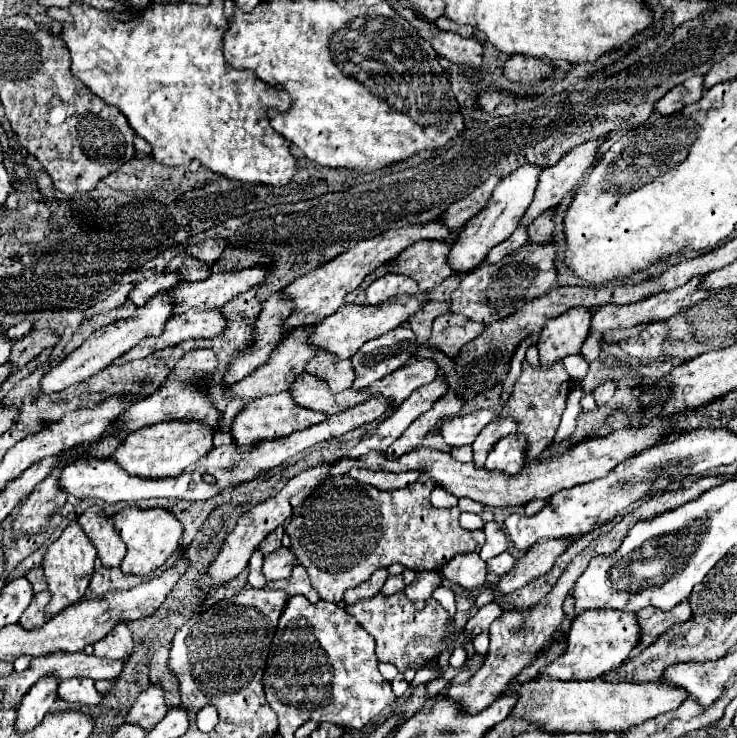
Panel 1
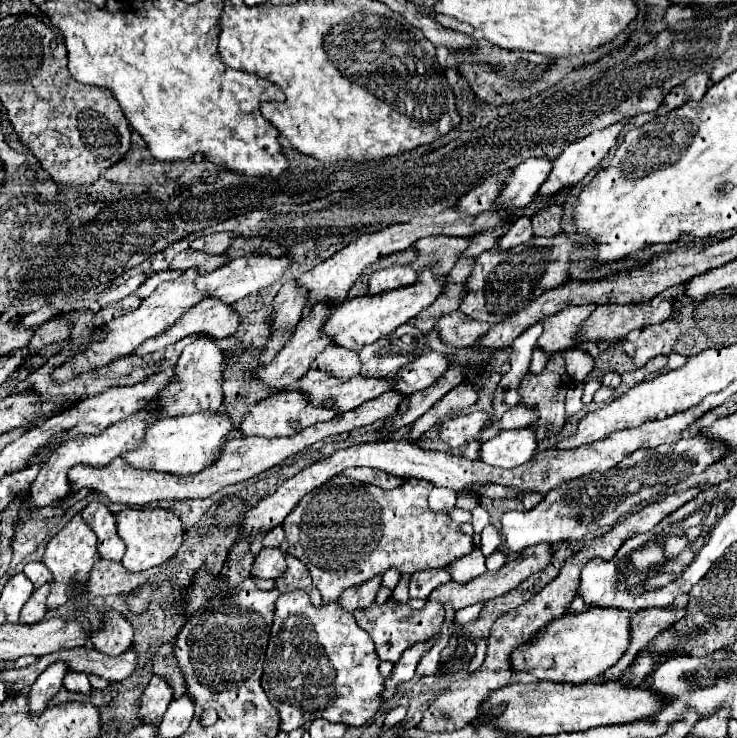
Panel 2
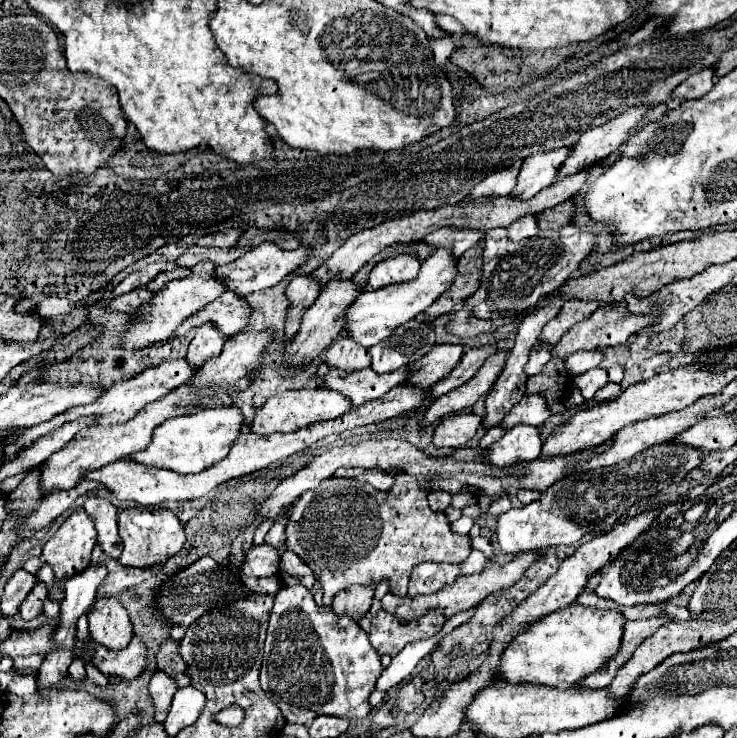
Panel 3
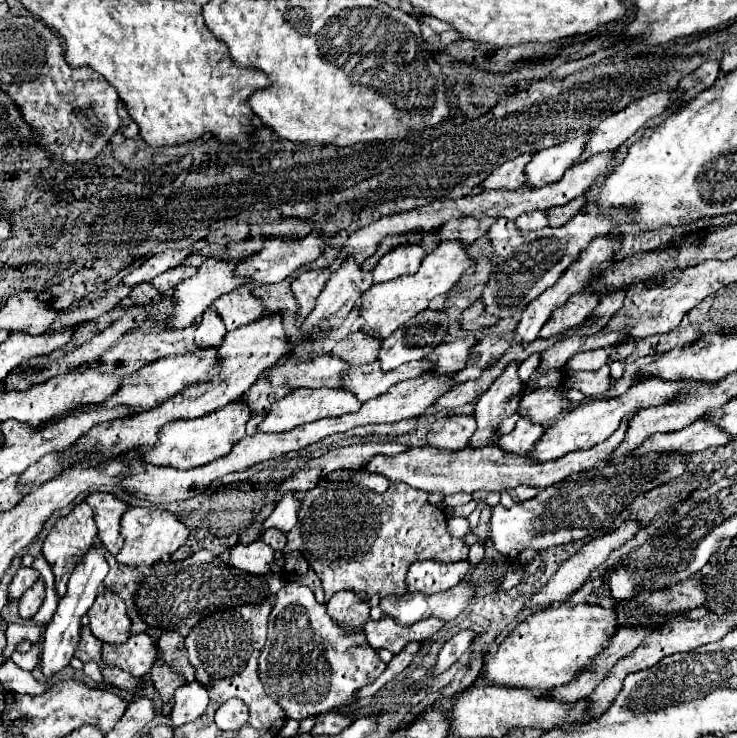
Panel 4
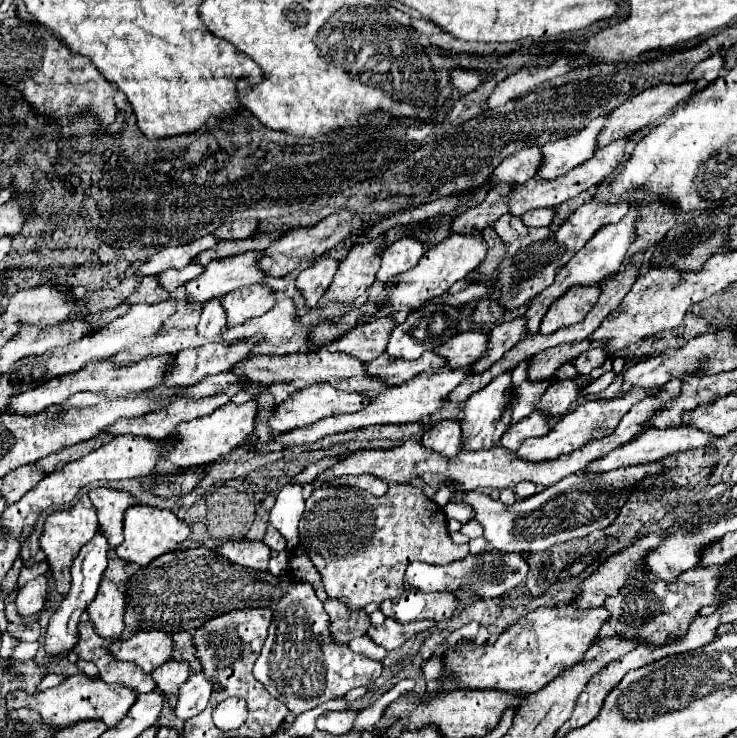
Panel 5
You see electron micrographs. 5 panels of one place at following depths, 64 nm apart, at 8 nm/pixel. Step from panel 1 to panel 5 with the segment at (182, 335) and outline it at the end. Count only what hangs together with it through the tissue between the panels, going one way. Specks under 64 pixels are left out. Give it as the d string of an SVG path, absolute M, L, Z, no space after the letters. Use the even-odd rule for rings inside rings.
M262 284L232 290L222 298L222 306L228 312L228 328L238 326L254 316L262 316L276 304L276 292Z

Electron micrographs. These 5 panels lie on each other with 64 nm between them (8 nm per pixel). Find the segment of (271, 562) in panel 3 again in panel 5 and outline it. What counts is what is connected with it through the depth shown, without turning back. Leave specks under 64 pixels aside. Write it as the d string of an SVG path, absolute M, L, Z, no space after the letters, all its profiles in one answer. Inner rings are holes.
M232 540L232 542L224 542L222 546L218 546L216 552L234 564L254 568L254 570L268 570L270 548L264 542Z

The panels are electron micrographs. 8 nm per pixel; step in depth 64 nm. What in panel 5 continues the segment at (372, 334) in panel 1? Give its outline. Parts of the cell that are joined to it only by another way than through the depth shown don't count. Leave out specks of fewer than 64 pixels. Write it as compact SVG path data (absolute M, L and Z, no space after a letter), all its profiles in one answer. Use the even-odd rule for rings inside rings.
M472 232L472 236L450 234L436 246L428 248L424 252L424 256L420 258L420 264L416 264L416 268L394 278L396 286L392 288L392 292L386 298L386 306L390 308L390 314L400 324L410 312L418 310L426 300L432 300L434 296L448 292L452 284L464 280L466 274L474 272L480 266L480 262L484 260L486 252L488 252L488 244L486 244L482 232Z

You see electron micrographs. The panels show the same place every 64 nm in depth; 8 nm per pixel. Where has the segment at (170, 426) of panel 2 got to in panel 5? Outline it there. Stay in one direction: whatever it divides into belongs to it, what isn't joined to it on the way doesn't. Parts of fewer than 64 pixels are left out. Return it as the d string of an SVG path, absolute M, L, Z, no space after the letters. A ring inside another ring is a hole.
M248 400L244 404L228 402L224 408L216 408L216 412L212 412L204 418L184 422L174 430L174 434L180 440L178 440L176 448L168 454L168 460L176 468L194 468L194 466L202 466L206 462L214 462L218 458L230 454L234 448L242 446L248 440L248 436L254 430L256 416L258 416L258 404L256 404L256 400Z

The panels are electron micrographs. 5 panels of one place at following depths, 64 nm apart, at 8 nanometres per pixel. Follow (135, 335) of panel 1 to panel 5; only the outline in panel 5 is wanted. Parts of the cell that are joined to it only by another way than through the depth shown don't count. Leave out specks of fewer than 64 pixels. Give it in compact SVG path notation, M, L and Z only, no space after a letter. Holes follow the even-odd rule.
M246 252L244 256L212 260L198 278L186 284L188 294L196 302L206 302L236 288L260 284L264 276L256 272L256 260L260 260L260 252Z

